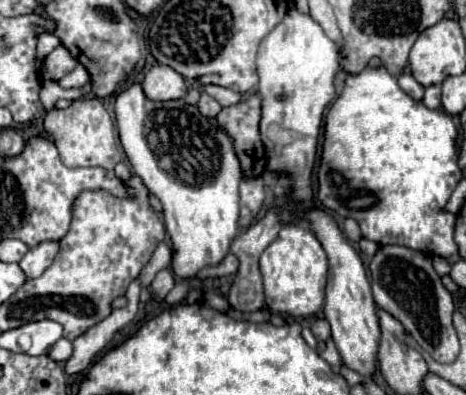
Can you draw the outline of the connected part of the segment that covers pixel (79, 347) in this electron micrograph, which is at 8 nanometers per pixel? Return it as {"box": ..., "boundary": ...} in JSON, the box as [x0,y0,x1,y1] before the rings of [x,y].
{"box":[65,279,141,375],"boundary":[[[133,279],[131,285],[127,287],[127,307],[121,309],[119,313],[111,313],[109,317],[105,317],[103,321],[99,321],[97,325],[93,325],[73,341],[73,355],[65,365],[65,371],[69,375],[81,373],[87,367],[91,367],[93,359],[97,359],[107,349],[115,331],[119,331],[123,325],[127,325],[135,317],[139,291],[141,291],[141,281]]]}

